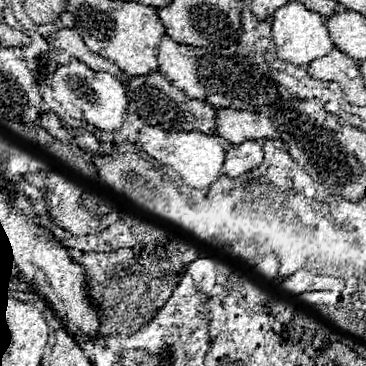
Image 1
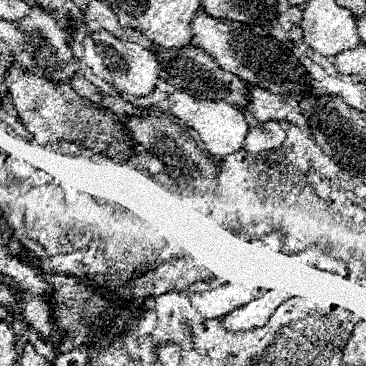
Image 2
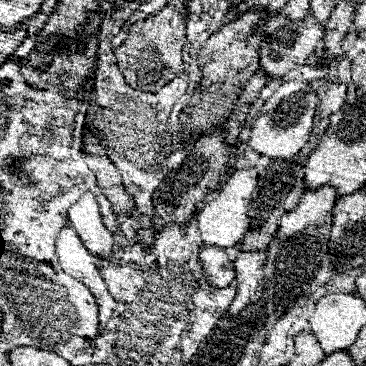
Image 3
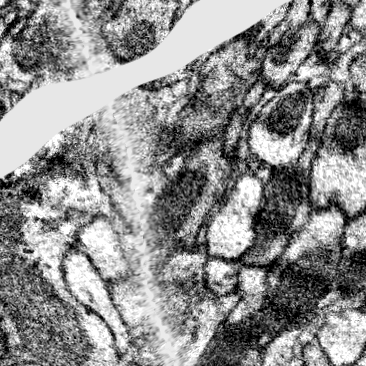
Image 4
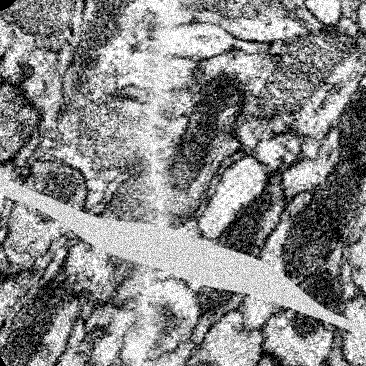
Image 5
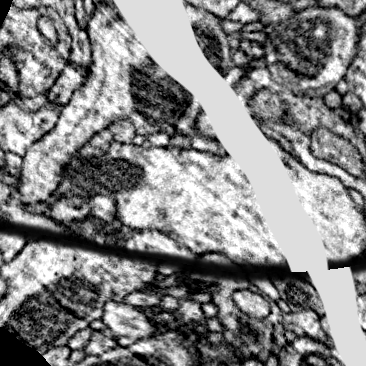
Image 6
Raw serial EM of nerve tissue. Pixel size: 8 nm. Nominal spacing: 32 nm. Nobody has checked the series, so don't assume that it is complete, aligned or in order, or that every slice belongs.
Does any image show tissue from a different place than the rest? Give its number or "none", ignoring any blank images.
6

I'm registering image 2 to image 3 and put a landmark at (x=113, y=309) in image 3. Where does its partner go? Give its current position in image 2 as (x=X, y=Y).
(x=317, y=250)

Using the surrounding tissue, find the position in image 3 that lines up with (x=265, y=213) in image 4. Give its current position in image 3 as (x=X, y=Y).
(x=257, y=200)

